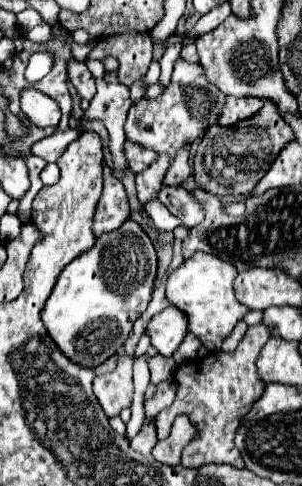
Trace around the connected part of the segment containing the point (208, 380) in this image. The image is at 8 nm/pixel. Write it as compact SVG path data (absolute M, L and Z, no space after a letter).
M265 325L249 327L245 337L241 339L239 347L233 353L209 353L205 359L195 359L185 365L177 367L175 381L177 381L177 397L171 407L163 409L157 419L157 437L165 439L169 435L171 423L177 415L185 413L197 425L201 437L199 441L191 441L181 457L181 465L185 467L201 467L205 463L229 463L233 467L243 467L243 459L233 445L235 429L239 421L249 413L255 405L257 397L265 391L265 383L257 377L257 357L261 355L263 345L269 341L269 329Z

